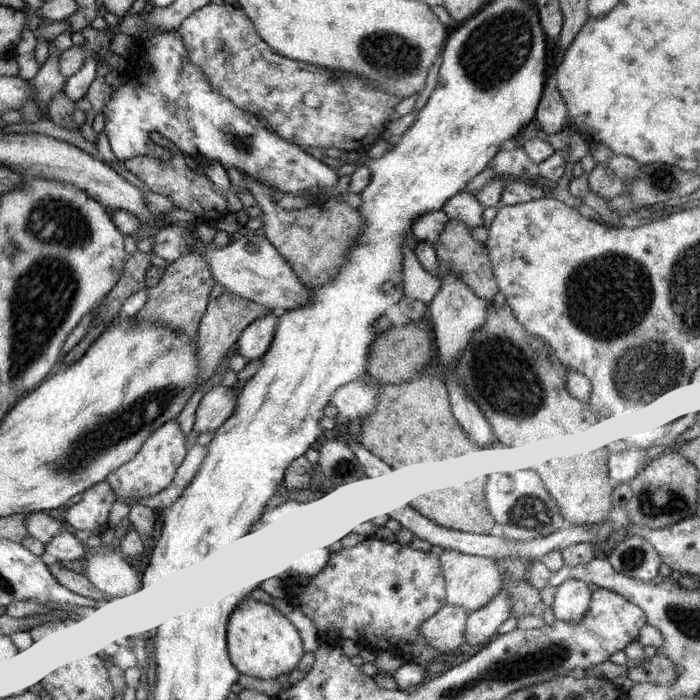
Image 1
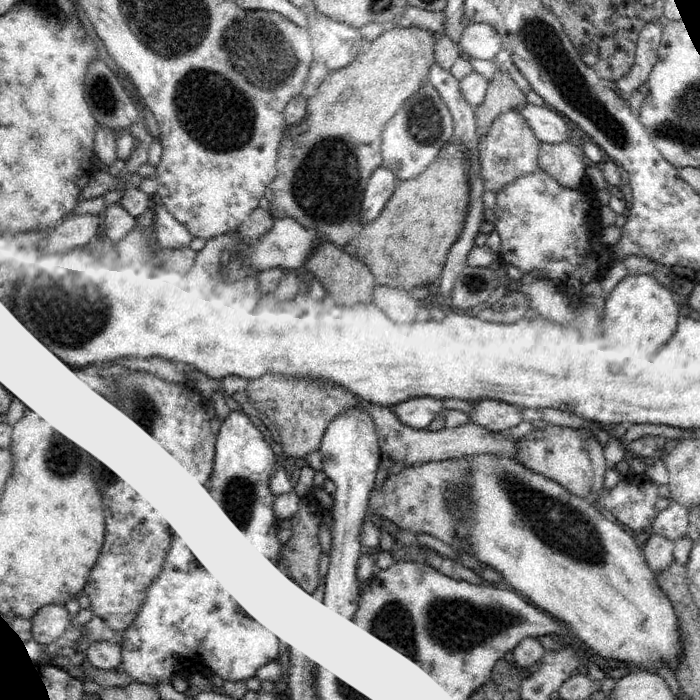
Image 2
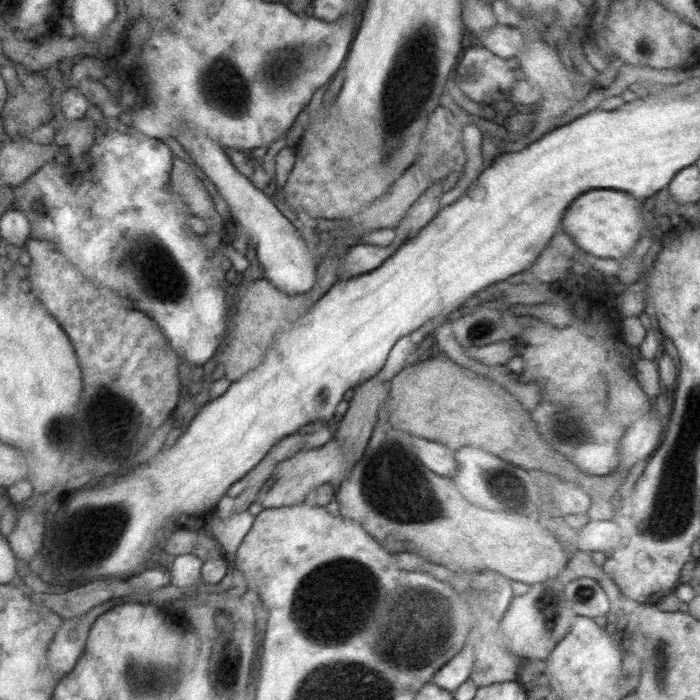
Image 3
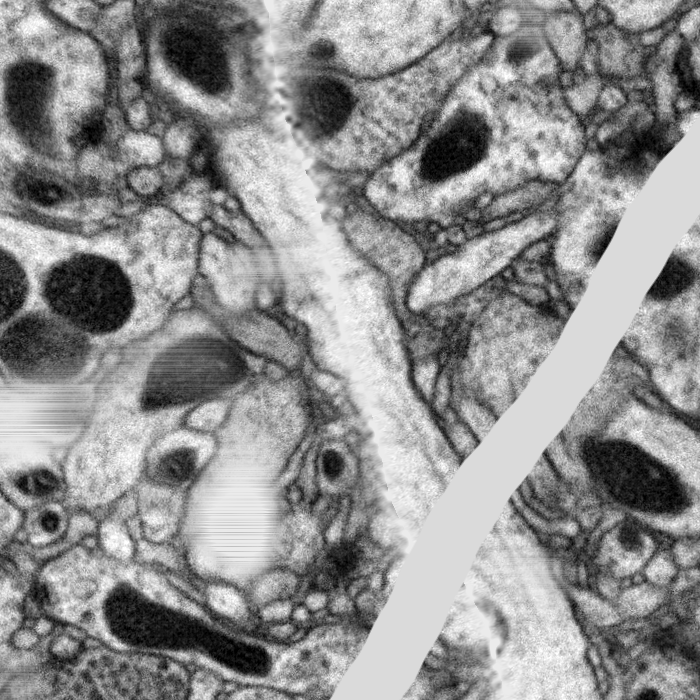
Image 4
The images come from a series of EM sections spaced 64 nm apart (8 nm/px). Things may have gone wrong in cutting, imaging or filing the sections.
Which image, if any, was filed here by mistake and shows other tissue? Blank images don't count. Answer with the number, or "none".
none

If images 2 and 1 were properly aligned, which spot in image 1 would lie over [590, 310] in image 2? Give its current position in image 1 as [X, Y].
[283, 595]

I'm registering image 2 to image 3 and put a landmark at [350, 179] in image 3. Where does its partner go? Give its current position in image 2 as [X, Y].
[457, 486]

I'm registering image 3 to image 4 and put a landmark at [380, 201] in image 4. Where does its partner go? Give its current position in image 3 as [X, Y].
[208, 344]

